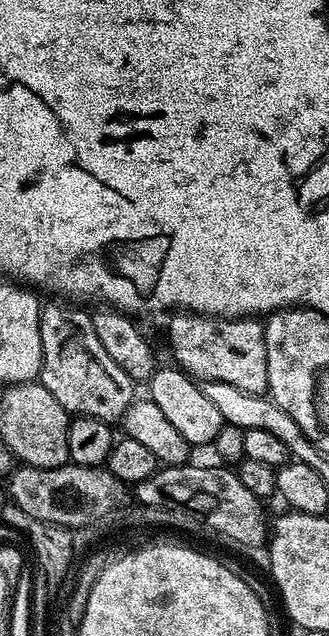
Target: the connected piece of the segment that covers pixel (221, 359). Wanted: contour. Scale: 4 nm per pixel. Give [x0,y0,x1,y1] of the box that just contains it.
[168,310,268,394]

